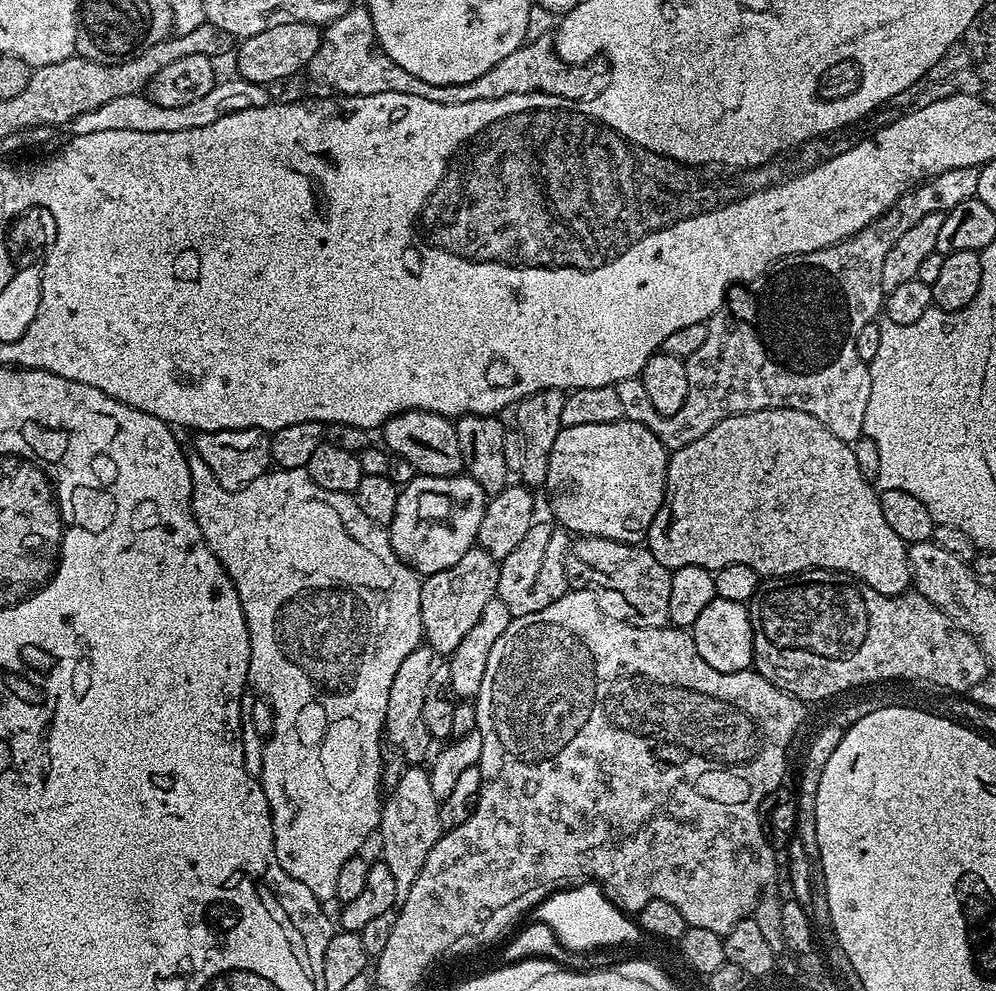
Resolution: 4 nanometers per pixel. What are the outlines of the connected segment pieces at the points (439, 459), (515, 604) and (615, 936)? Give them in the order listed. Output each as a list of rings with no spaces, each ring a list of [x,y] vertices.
[[[411,408],[409,412],[400,412],[390,417],[382,425],[383,432],[383,447],[393,457],[404,460],[412,466],[416,474],[421,476],[461,475],[464,466],[462,450],[458,450],[456,426],[449,417]]]
[[[555,522],[549,524],[533,523],[532,528],[510,550],[505,560],[499,561],[500,577],[496,587],[496,596],[506,602],[506,610],[512,616],[538,614],[538,610],[546,610],[550,602],[558,602],[570,588],[568,575],[568,553],[570,551],[570,536],[565,529]]]
[[[591,882],[578,887],[561,889],[548,896],[534,909],[535,919],[550,928],[567,950],[593,951],[601,948],[627,946],[642,938],[639,923],[621,911],[605,895],[599,885]]]

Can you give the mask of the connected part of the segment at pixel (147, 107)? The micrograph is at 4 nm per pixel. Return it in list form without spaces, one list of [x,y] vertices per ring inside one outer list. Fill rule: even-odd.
[[[231,78],[221,79],[203,98],[188,103],[187,106],[158,106],[158,102],[150,102],[146,94],[122,94],[122,98],[114,98],[98,106],[98,110],[86,110],[86,114],[78,114],[70,125],[72,136],[82,134],[98,134],[98,130],[138,130],[142,134],[162,134],[174,130],[194,130],[198,126],[210,126],[210,122],[218,122],[218,118],[226,118],[226,114],[234,114],[238,110],[265,108],[270,102],[269,89],[263,84],[255,84],[249,80]]]

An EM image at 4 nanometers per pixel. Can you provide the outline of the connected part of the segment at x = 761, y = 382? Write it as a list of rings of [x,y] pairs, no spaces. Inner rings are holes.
[[[951,168],[942,174],[932,176],[922,184],[916,185],[910,191],[902,193],[896,199],[896,205],[885,210],[881,216],[874,222],[870,222],[856,236],[851,236],[848,240],[843,240],[837,244],[831,244],[829,248],[822,250],[814,250],[813,252],[803,252],[802,254],[794,254],[793,256],[784,256],[780,260],[774,261],[762,275],[754,277],[753,280],[747,281],[743,286],[733,286],[729,288],[727,296],[724,297],[724,304],[709,316],[706,323],[708,325],[708,333],[706,334],[706,342],[702,342],[702,347],[694,350],[694,354],[690,354],[688,359],[684,361],[686,366],[686,378],[690,378],[690,390],[686,402],[682,402],[682,410],[678,410],[678,414],[673,416],[660,416],[658,410],[654,410],[650,406],[650,398],[646,395],[645,388],[639,378],[626,378],[622,382],[618,382],[614,386],[618,390],[618,399],[622,401],[622,410],[624,411],[624,419],[630,422],[638,422],[655,434],[664,447],[669,450],[675,450],[686,446],[690,442],[694,442],[698,438],[702,438],[702,434],[706,434],[706,430],[710,430],[714,426],[718,426],[718,422],[722,422],[728,416],[737,416],[743,412],[757,412],[758,410],[766,410],[767,408],[793,408],[794,410],[802,410],[806,414],[810,414],[814,418],[818,418],[818,422],[822,422],[830,430],[830,434],[834,434],[838,438],[855,442],[862,436],[864,430],[864,419],[866,418],[866,402],[870,402],[870,374],[868,373],[868,364],[858,358],[858,350],[856,349],[856,335],[858,330],[862,330],[862,326],[873,323],[882,312],[882,305],[886,299],[886,293],[882,286],[882,265],[886,263],[886,254],[890,254],[890,249],[894,247],[894,242],[898,242],[898,238],[902,238],[902,234],[906,234],[906,230],[910,230],[910,226],[915,226],[922,218],[926,218],[926,214],[938,214],[939,212],[949,212],[954,210],[954,206],[958,206],[958,202],[966,202],[975,197],[978,190],[978,174],[980,168]],[[864,236],[876,236],[876,240],[872,240],[872,244],[876,244],[875,255],[868,252],[868,240],[864,240]]]

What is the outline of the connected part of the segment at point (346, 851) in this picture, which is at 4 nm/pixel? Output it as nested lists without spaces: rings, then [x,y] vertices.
[[[189,455],[188,465],[192,479],[192,513],[200,527],[202,538],[208,543],[220,565],[228,571],[228,577],[234,582],[238,590],[238,598],[242,602],[242,614],[246,618],[246,626],[250,634],[248,682],[251,691],[256,691],[255,695],[266,700],[272,708],[273,726],[270,735],[264,740],[262,770],[258,779],[272,811],[276,857],[282,870],[286,870],[290,878],[302,882],[302,886],[306,886],[306,890],[310,890],[314,898],[318,898],[321,902],[328,902],[328,899],[331,901],[336,894],[338,870],[342,870],[342,865],[351,856],[361,851],[360,847],[367,842],[368,835],[371,832],[373,835],[380,826],[382,807],[380,745],[385,735],[386,702],[390,698],[390,682],[394,682],[394,674],[398,674],[398,666],[402,666],[402,658],[406,658],[406,654],[410,654],[422,644],[424,635],[420,613],[422,580],[407,564],[403,564],[396,557],[392,543],[388,541],[387,531],[381,525],[370,522],[366,514],[362,514],[362,506],[358,506],[355,495],[322,490],[322,486],[314,483],[305,469],[269,470],[264,475],[254,478],[254,482],[250,482],[246,487],[236,492],[227,492],[218,482],[218,478],[214,478],[210,466],[206,466],[206,462],[202,462],[200,456]]]

